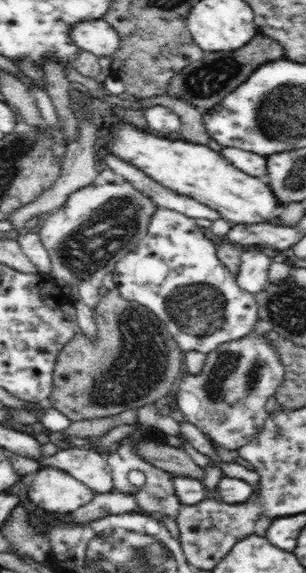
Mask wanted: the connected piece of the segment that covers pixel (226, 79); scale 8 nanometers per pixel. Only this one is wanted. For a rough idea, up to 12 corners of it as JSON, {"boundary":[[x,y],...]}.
{"boundary":[[256,34],[232,52],[204,52],[166,93],[202,108],[219,104],[284,47]]}

